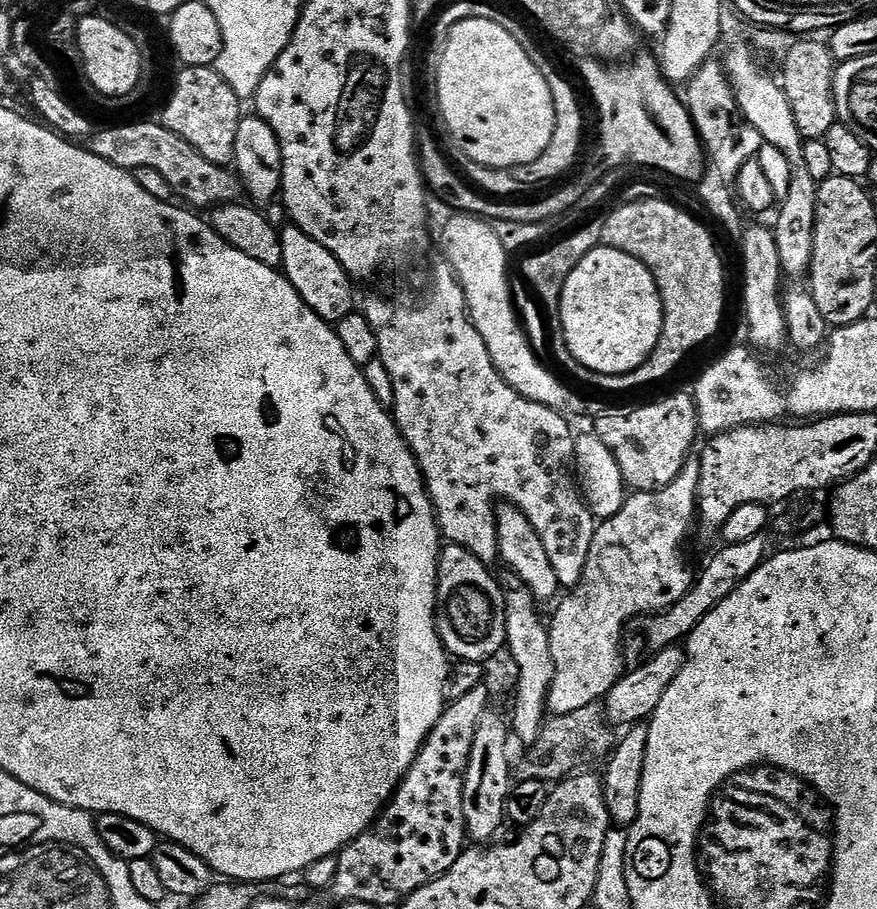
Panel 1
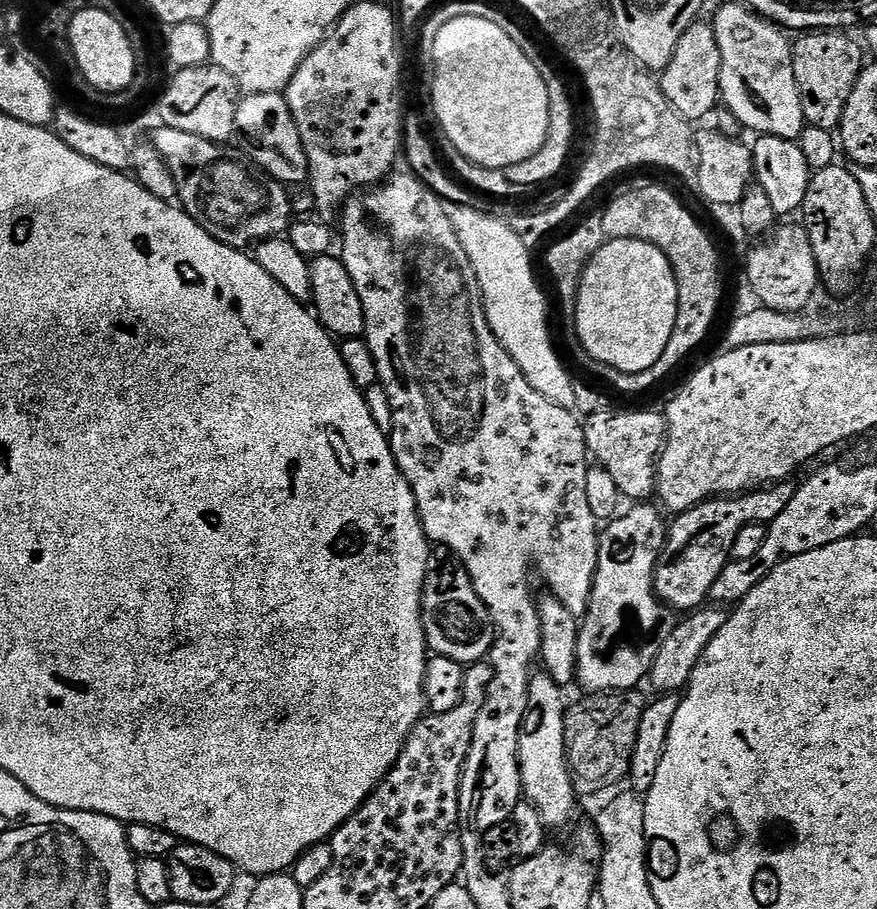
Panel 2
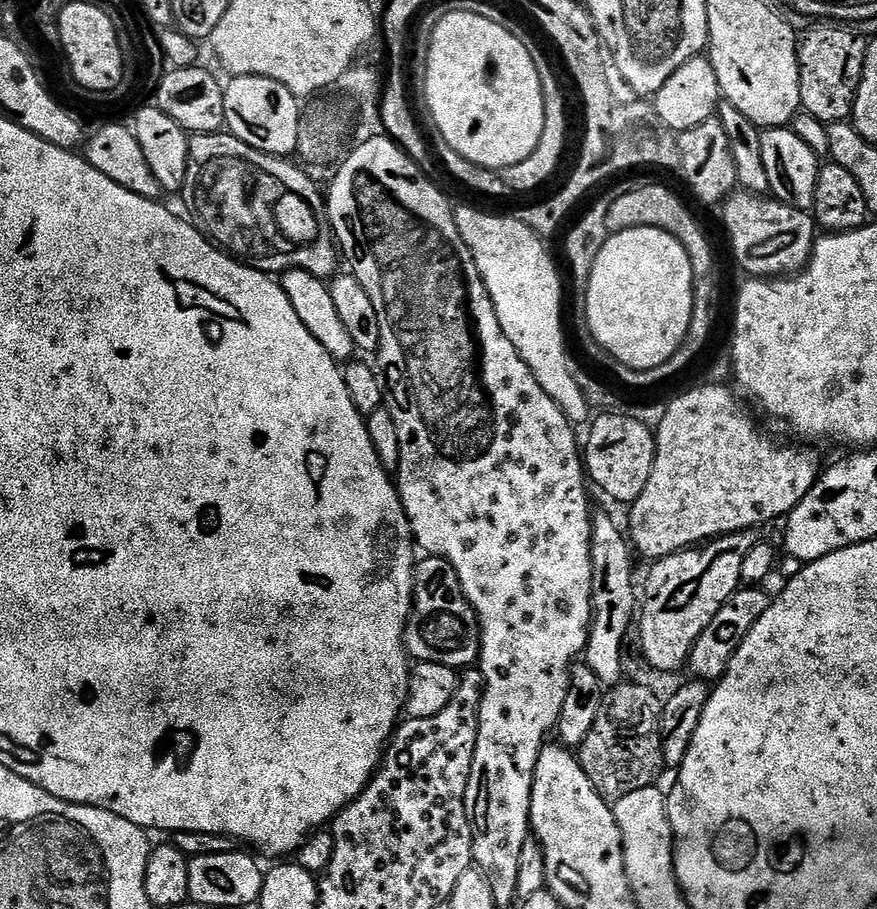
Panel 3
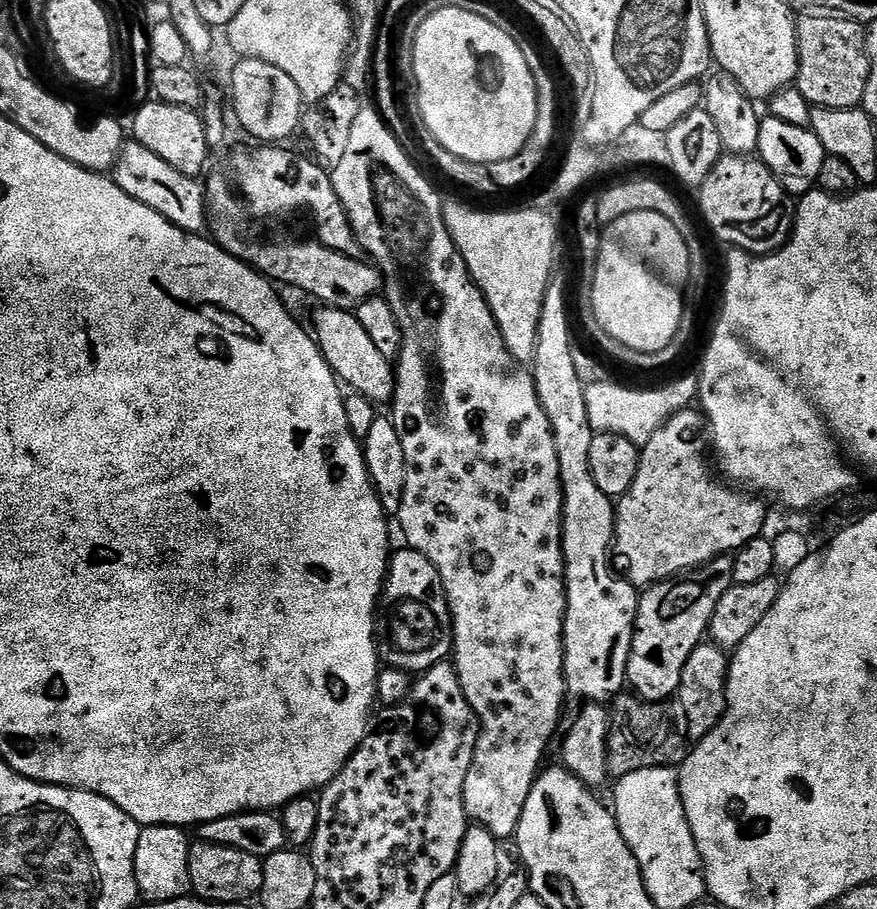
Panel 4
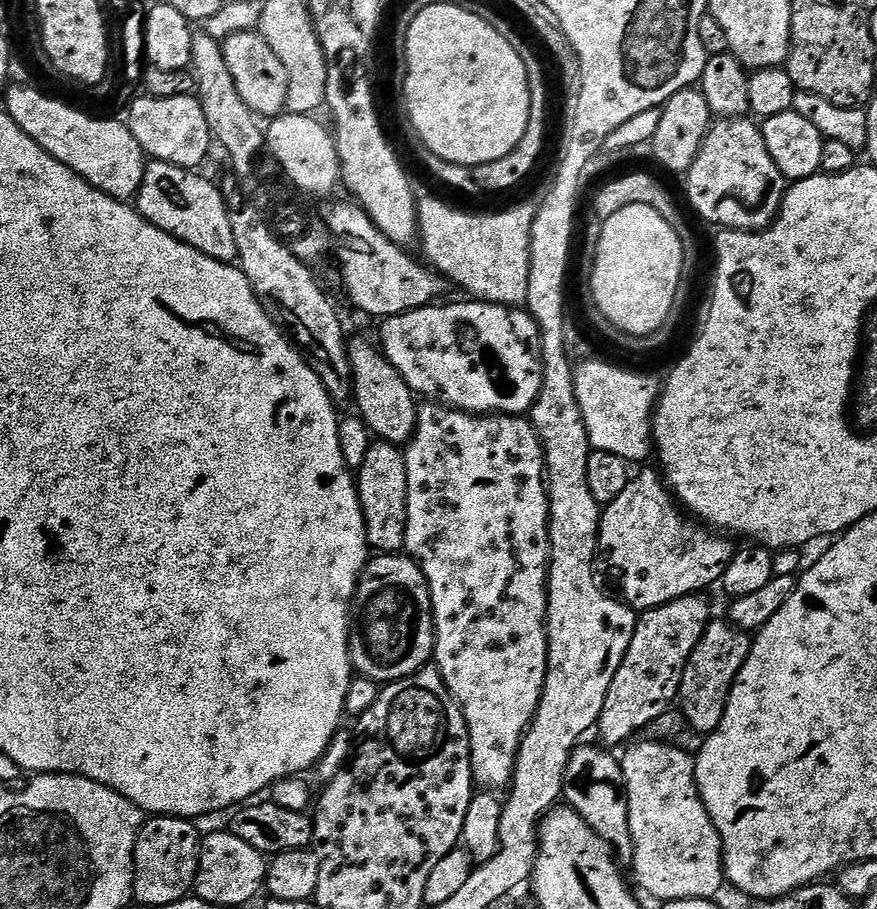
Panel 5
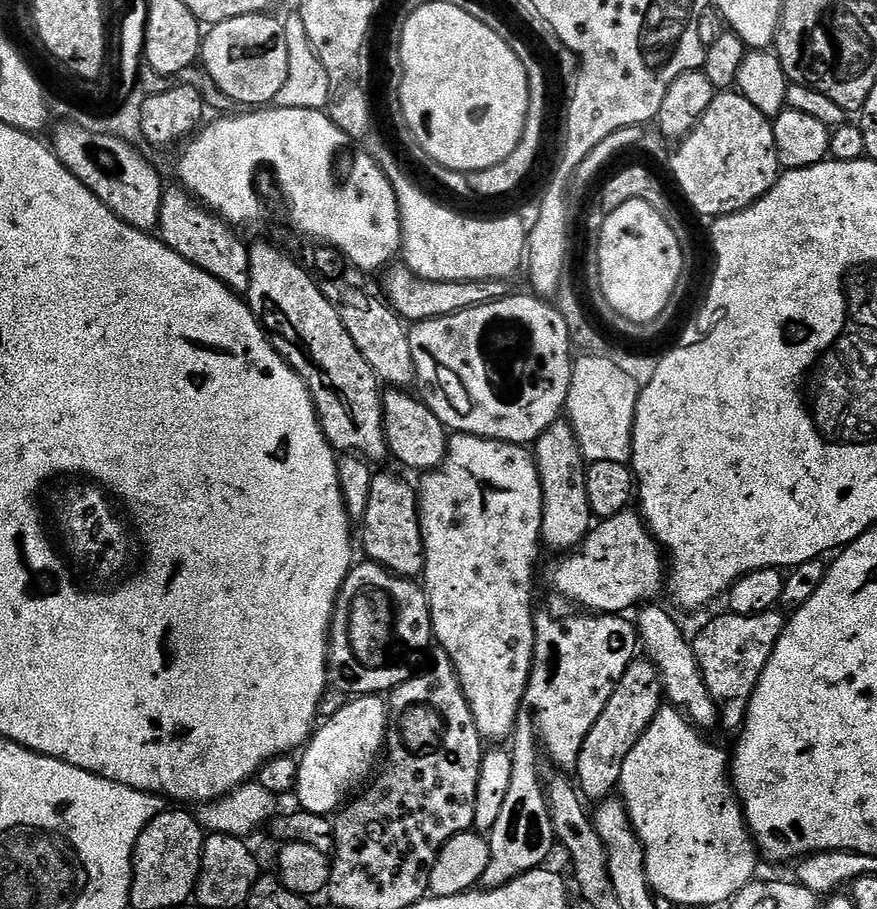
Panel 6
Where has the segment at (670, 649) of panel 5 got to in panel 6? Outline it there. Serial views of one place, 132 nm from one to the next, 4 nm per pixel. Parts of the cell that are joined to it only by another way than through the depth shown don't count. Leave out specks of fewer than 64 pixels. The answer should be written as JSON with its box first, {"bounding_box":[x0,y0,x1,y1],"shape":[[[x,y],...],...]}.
{"bounding_box":[574,658,664,802],"shape":[[[648,658],[633,660],[626,674],[622,674],[622,682],[618,682],[614,694],[610,694],[610,702],[606,702],[606,710],[602,710],[590,734],[586,734],[582,742],[582,750],[578,754],[574,776],[578,781],[579,791],[589,801],[590,799],[592,802],[607,800],[619,789],[626,754],[630,754],[638,738],[646,734],[650,722],[654,722],[654,718],[660,713],[664,699],[664,688],[656,665]]]}

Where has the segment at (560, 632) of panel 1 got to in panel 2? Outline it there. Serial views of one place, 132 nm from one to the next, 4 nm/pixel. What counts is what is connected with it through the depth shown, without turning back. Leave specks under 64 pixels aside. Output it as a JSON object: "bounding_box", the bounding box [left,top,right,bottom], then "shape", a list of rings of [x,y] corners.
{"bounding_box":[576,502,678,694],"shape":[[[640,502],[629,512],[621,511],[615,518],[607,521],[599,533],[598,562],[596,577],[592,580],[592,593],[588,606],[579,621],[578,648],[576,650],[576,680],[588,694],[636,690],[640,683],[649,679],[652,664],[660,653],[660,644],[670,638],[678,623],[673,609],[663,603],[656,594],[654,577],[656,566],[661,563],[660,551],[665,551],[668,539],[666,520],[660,517],[659,507],[651,508],[651,503]]]}

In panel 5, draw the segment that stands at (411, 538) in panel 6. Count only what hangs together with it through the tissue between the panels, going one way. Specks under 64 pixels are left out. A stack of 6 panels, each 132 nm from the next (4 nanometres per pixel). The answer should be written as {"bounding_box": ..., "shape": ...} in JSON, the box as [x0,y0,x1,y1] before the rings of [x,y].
{"bounding_box":[354,439,408,554],"shape":[[[377,439],[370,450],[366,450],[366,459],[355,473],[354,479],[366,522],[369,549],[380,554],[403,553],[408,517],[408,479],[403,451],[397,445]]]}

